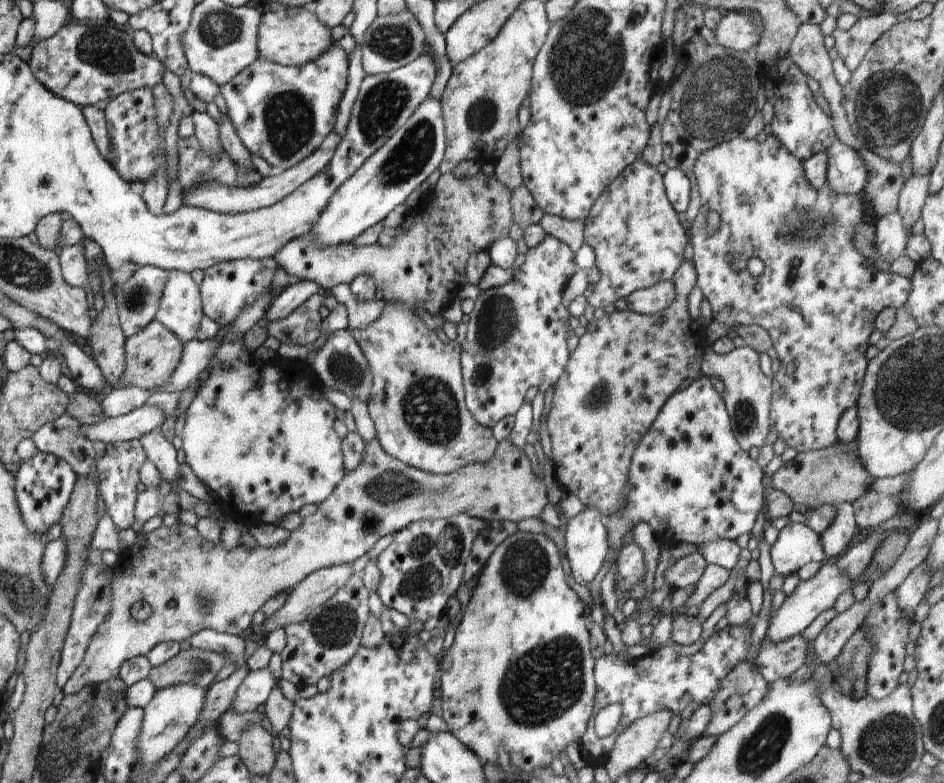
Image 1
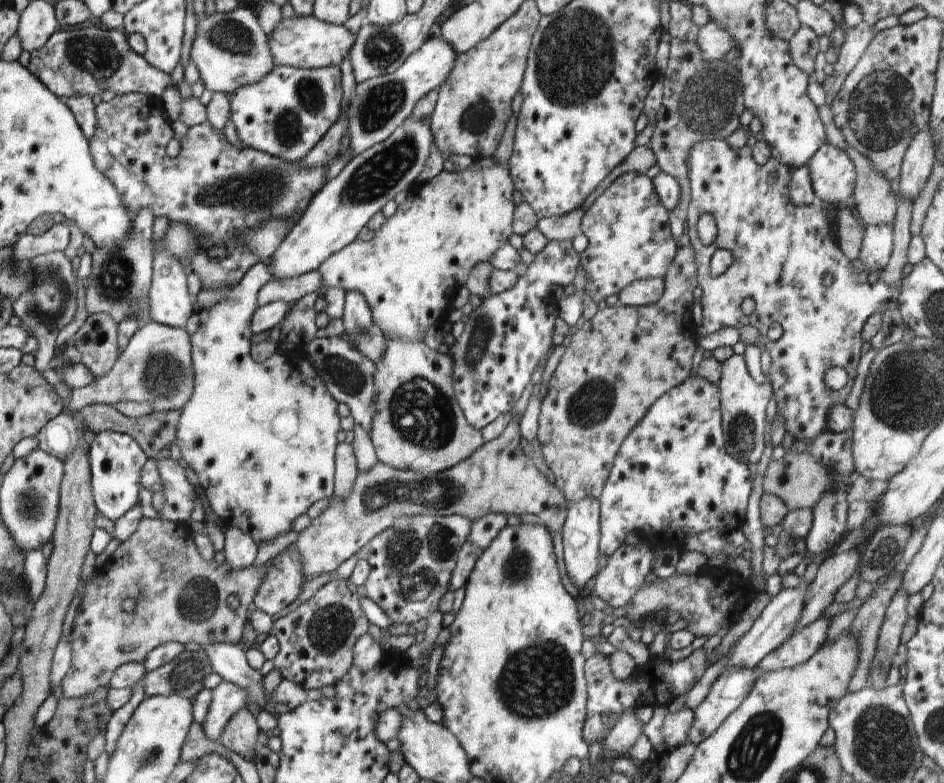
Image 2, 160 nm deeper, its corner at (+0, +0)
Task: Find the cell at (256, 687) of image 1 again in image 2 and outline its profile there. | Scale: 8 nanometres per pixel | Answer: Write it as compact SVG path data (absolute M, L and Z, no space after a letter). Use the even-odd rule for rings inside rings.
M222 679L212 689L211 697L208 714L204 717L201 727L205 737L216 743L222 736L222 731L229 723L228 720L232 718L232 715L248 704L247 692L233 682Z

